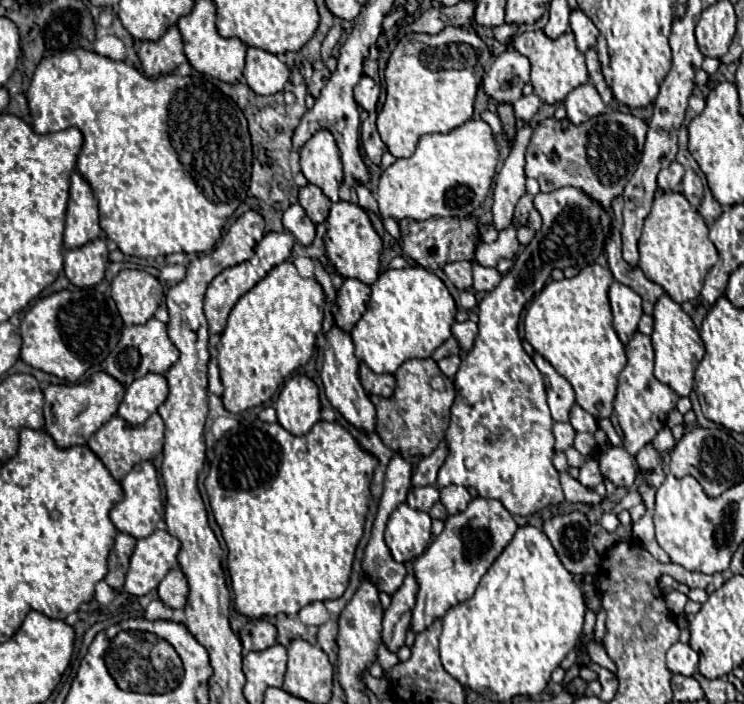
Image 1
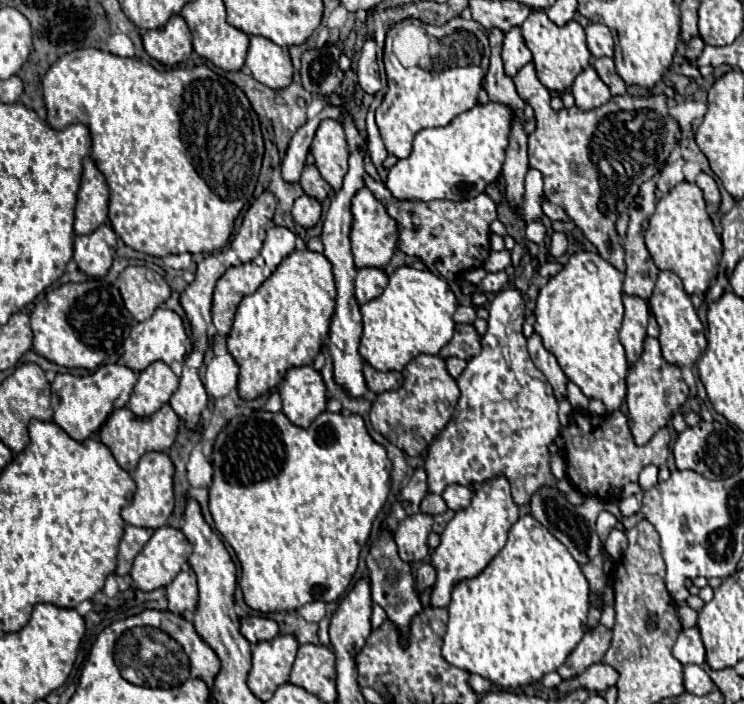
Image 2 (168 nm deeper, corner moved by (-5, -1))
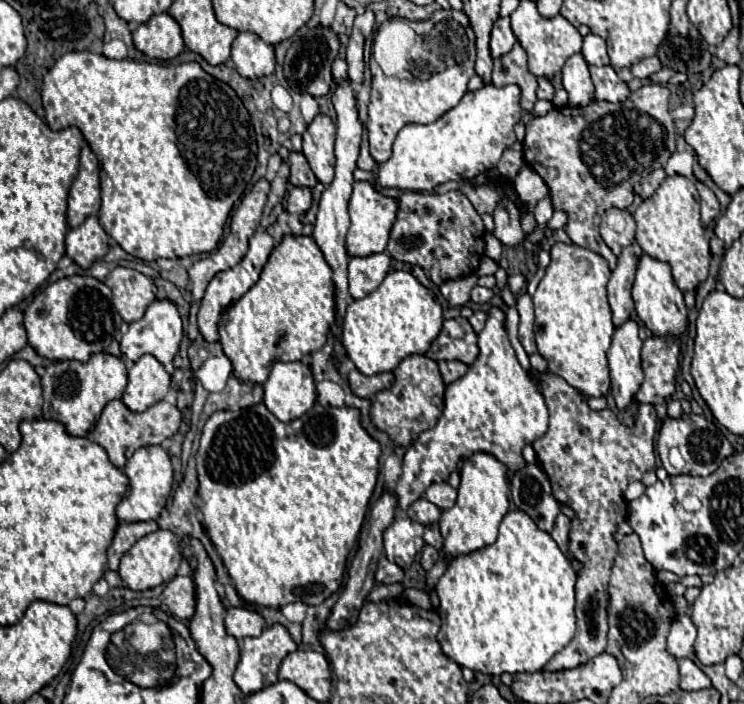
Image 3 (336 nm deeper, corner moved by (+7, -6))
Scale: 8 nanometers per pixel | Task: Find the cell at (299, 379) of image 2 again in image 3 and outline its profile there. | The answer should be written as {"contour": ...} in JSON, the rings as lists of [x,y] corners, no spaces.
{"contour":[[[276,362],[264,382],[264,404],[282,422],[300,418],[316,402],[312,372],[302,362]]]}

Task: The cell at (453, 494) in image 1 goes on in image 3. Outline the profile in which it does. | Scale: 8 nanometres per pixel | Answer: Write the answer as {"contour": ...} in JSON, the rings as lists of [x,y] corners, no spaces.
{"contour":[[[440,482],[440,484],[432,484],[426,490],[426,500],[430,500],[432,504],[436,504],[440,510],[448,510],[454,506],[456,502],[456,490],[448,484],[448,482]]]}

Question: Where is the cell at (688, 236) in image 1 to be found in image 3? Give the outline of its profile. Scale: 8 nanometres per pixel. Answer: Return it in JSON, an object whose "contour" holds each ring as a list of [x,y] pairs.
{"contour":[[[680,174],[668,176],[658,186],[658,190],[638,206],[638,210],[634,212],[634,220],[636,242],[648,256],[670,262],[674,280],[680,290],[694,290],[708,278],[710,246],[700,222],[700,200],[696,182]]]}

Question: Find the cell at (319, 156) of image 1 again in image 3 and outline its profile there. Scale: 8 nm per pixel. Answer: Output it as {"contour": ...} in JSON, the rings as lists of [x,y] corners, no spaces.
{"contour":[[[318,114],[302,134],[302,152],[324,186],[334,178],[334,136],[336,124],[326,114]]]}

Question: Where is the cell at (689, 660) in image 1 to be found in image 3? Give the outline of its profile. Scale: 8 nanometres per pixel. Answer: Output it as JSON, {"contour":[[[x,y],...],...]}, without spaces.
{"contour":[[[688,614],[676,616],[668,634],[668,652],[676,658],[694,658],[696,626]]]}

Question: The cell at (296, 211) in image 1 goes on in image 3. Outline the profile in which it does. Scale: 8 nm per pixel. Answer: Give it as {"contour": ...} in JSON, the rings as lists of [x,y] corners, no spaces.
{"contour":[[[294,186],[288,194],[288,200],[286,200],[286,208],[288,212],[300,212],[304,214],[310,204],[312,204],[312,190],[308,190],[306,186]]]}

